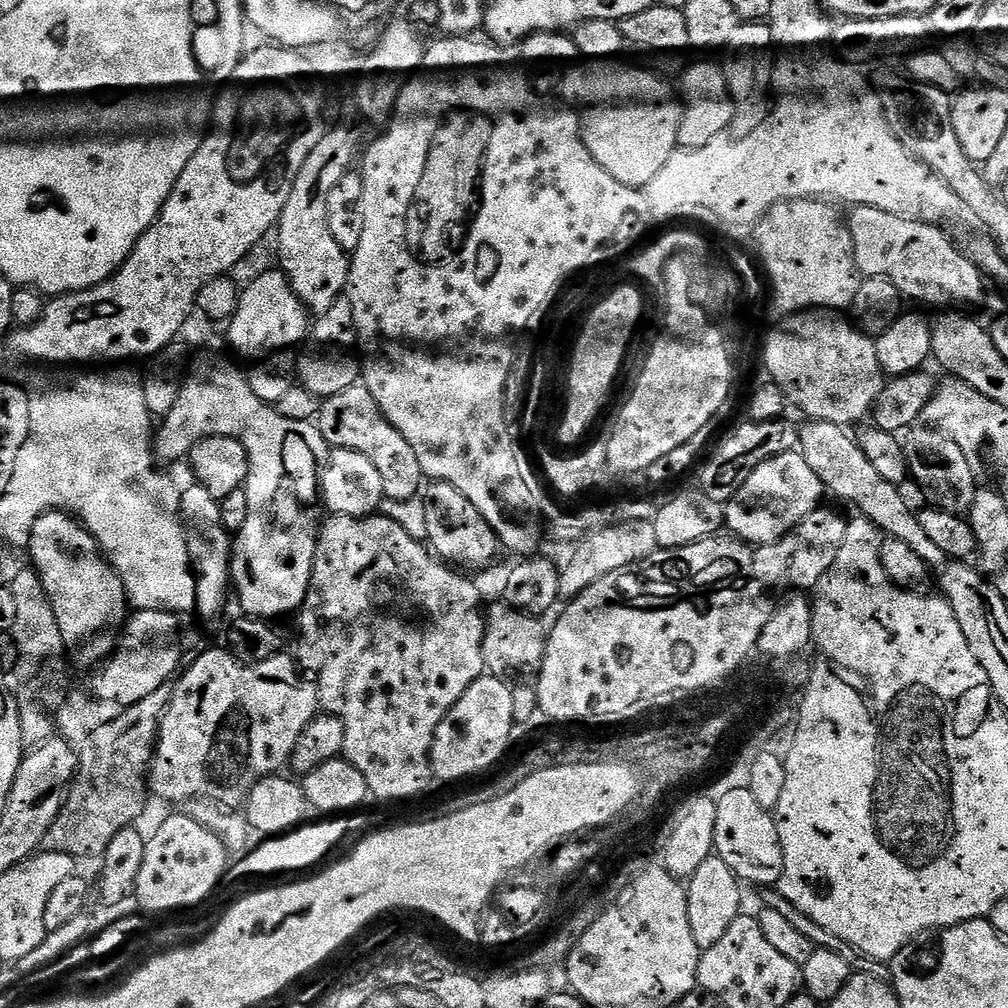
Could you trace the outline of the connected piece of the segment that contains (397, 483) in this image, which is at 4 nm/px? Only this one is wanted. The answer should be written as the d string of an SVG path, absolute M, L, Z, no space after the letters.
M358 382L342 390L342 394L327 397L320 405L318 427L332 448L358 450L358 454L366 454L366 458L374 462L382 477L382 490L389 501L412 500L421 495L426 477L418 466L418 458L414 458L414 450L410 450L410 442L390 426L378 402L374 402L374 394L370 394L363 383Z

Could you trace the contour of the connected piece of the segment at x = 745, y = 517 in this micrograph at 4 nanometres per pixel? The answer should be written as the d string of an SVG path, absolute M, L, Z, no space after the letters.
M799 451L778 454L750 474L746 482L734 493L724 509L726 528L731 535L741 539L745 544L773 544L781 540L786 533L806 514L821 507L825 499L824 484L806 466L803 455Z

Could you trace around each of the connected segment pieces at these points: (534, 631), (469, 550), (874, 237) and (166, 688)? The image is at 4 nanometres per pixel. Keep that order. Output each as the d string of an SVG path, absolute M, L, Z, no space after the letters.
M507 603L487 605L484 618L484 667L487 675L509 678L508 676L532 676L540 671L549 629L544 628L544 620L521 612L519 608Z
M441 480L429 483L423 489L423 500L424 532L429 540L427 543L431 551L435 552L441 560L453 562L458 566L473 564L474 567L480 568L495 558L496 551L501 551L500 539L490 526L490 522L486 522L486 518L482 518L478 510L474 510L474 502L470 502L466 494L458 494L454 486Z
M865 204L855 205L851 209L852 213L847 213L846 223L850 234L852 235L852 241L854 242L854 254L856 255L856 267L859 269L864 276L881 276L882 278L890 278L890 282L894 282L894 286L898 286L901 297L907 298L908 296L912 300L917 300L920 304L933 304L934 307L943 309L947 306L949 309L956 310L961 306L960 304L980 304L984 300L984 284L986 285L986 277L983 272L981 272L980 267L968 257L967 251L961 250L960 252L956 249L956 244L943 232L942 227L937 226L935 223L918 220L911 216L899 216L898 214L890 214L886 210L878 210L874 206L866 206Z
M173 683L163 684L149 697L132 703L120 717L103 725L79 745L78 766L61 809L45 834L45 851L64 852L73 859L103 855L114 835L135 825L144 810L150 788L150 771L155 756L161 718L172 700Z

